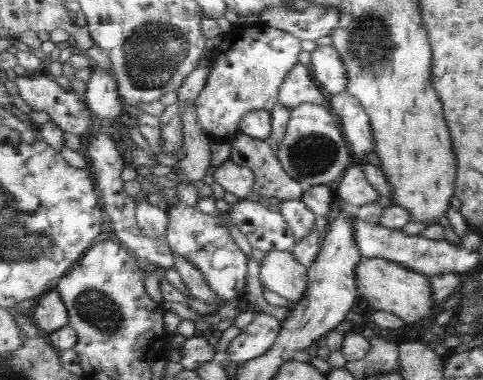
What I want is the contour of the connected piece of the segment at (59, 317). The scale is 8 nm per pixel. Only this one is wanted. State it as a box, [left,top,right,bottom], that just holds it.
[30,289,71,334]

